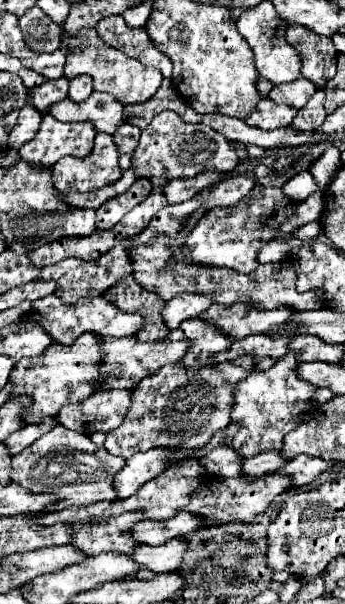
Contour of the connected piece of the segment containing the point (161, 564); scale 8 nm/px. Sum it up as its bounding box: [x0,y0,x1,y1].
[127,538,187,578]

